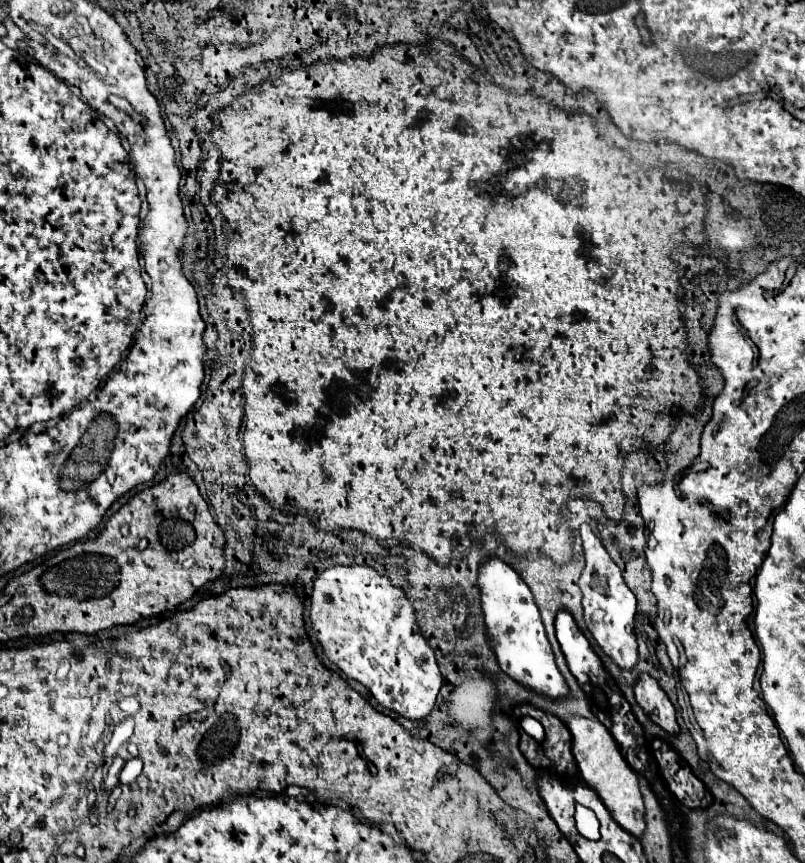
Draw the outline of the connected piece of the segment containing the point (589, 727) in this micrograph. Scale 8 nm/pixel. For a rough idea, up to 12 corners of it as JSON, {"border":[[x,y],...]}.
{"border":[[570,718],[582,780],[642,838],[638,774],[600,722]]}

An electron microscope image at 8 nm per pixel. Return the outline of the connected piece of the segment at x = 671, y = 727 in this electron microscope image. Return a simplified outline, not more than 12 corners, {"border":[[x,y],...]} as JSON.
{"border":[[648,674],[634,686],[638,706],[668,734],[680,732],[676,710]]}

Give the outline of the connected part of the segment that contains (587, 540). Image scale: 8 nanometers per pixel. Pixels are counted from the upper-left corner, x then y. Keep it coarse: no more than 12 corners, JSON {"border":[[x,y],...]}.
{"border":[[580,526],[584,622],[622,670],[638,662],[636,598]]}

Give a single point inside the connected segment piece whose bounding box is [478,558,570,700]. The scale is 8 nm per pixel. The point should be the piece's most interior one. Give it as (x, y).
(513, 622)

